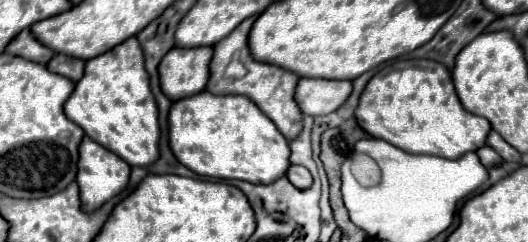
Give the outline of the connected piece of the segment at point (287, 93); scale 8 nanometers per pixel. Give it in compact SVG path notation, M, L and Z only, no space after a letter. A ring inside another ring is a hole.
M246 19L224 41L220 41L220 43L214 45L214 57L212 57L212 63L210 63L210 81L208 81L208 89L206 91L214 93L214 95L244 95L244 97L252 99L258 105L258 109L262 113L266 113L268 119L274 121L274 125L278 127L278 131L288 141L294 141L302 133L302 117L304 117L300 113L300 107L296 105L296 99L294 99L296 81L300 77L296 73L292 73L292 71L286 71L286 69L280 69L276 65L260 63L260 61L254 61L252 59L250 49L248 49L248 35L250 35L250 29L252 29L254 21L256 19ZM234 53L240 53L240 61L248 69L248 73L242 79L226 79L224 77L224 69L232 61L232 55Z

